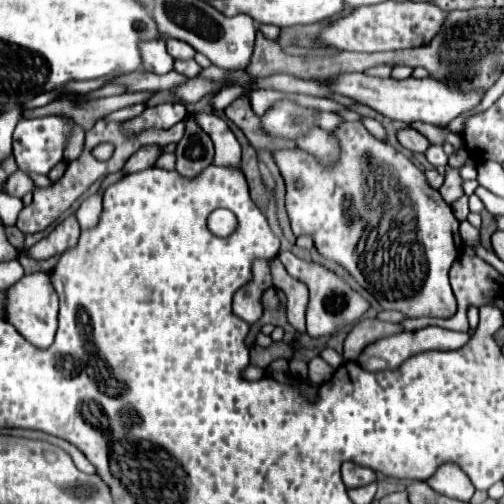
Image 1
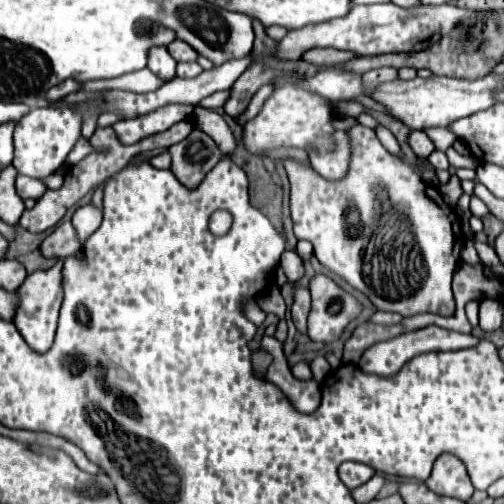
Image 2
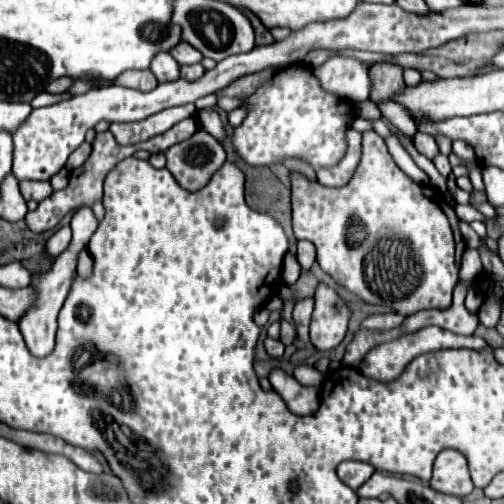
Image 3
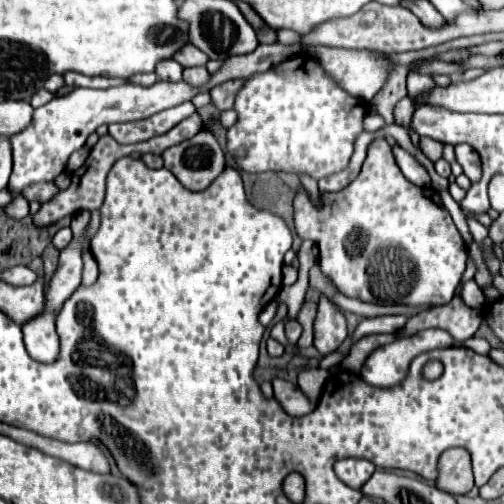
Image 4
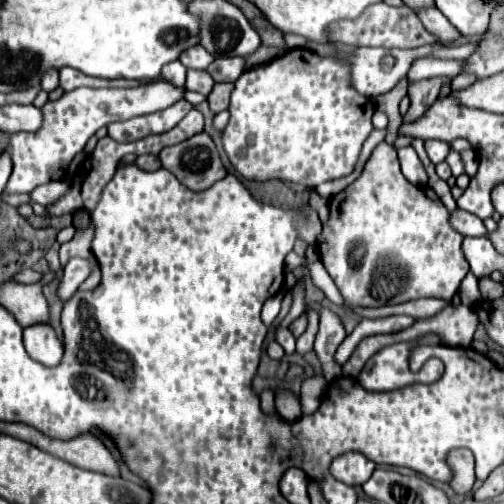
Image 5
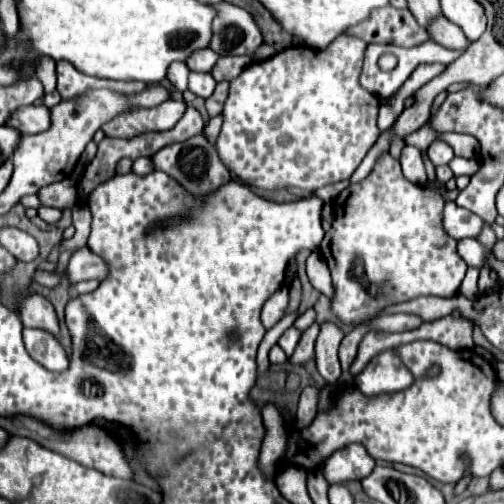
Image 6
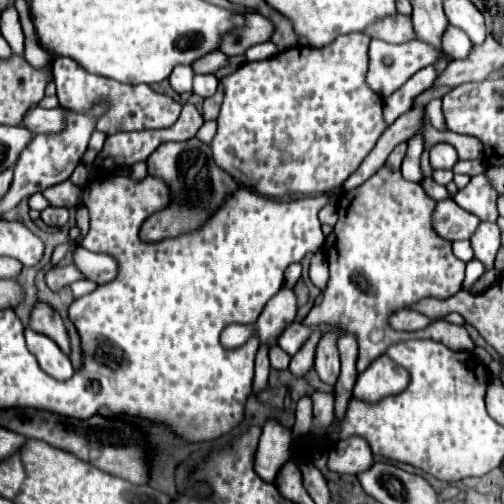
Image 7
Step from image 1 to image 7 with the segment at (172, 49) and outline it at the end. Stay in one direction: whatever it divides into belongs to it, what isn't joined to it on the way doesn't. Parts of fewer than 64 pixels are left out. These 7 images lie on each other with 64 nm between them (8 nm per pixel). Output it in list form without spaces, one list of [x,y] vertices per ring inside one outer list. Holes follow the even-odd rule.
[[[220,50],[216,52],[208,52],[208,56],[202,56],[200,60],[196,60],[196,64],[192,64],[192,70],[196,74],[214,74],[220,66],[224,66],[228,60],[228,56],[224,56]]]

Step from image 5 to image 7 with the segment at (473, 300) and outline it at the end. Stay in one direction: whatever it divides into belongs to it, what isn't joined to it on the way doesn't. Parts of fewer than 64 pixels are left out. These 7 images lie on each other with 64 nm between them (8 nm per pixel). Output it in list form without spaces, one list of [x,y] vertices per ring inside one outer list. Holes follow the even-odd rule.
[[[472,260],[466,264],[466,278],[464,278],[464,290],[468,292],[468,288],[484,274],[484,264],[480,260]]]

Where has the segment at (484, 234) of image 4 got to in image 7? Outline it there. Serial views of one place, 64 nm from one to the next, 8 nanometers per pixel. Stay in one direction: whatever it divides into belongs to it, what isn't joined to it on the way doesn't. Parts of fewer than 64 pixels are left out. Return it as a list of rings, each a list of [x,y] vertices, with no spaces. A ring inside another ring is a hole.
[[[440,200],[436,206],[434,230],[446,240],[466,240],[476,232],[478,224],[480,220],[474,214],[458,208],[454,200]]]

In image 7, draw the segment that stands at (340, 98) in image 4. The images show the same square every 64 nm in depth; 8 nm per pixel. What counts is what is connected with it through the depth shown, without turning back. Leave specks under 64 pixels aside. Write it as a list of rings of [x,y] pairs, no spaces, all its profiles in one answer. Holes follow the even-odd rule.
[[[350,32],[324,48],[294,46],[278,52],[274,58],[246,62],[234,74],[222,78],[224,102],[218,116],[218,132],[210,144],[216,164],[238,184],[270,198],[294,192],[318,196],[340,186],[386,130],[382,98],[366,84],[368,44],[368,36]]]

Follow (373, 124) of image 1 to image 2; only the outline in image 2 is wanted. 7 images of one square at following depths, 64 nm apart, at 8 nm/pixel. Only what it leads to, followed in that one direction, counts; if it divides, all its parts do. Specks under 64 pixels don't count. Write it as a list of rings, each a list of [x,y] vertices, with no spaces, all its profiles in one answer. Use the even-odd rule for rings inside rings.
[[[376,126],[374,128],[374,132],[376,132],[376,136],[378,136],[378,140],[392,152],[392,154],[396,154],[396,156],[402,156],[402,152],[400,152],[400,146],[398,146],[398,142],[396,142],[396,138],[392,136],[392,132],[388,130],[388,128],[384,128],[384,126]]]

